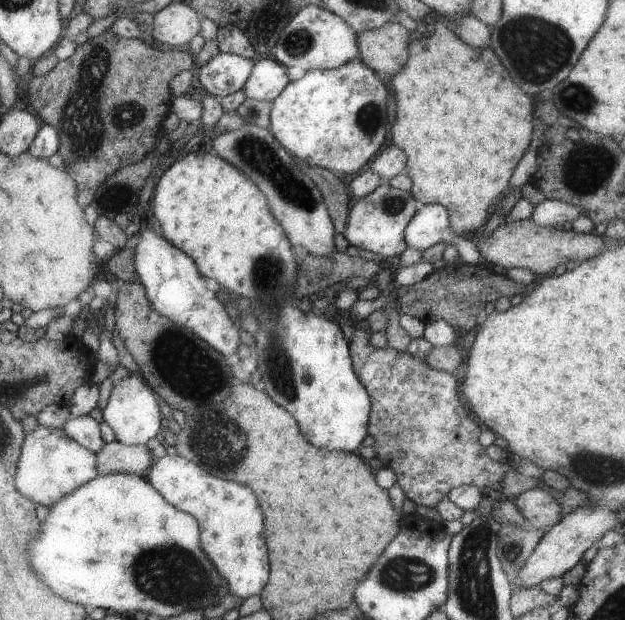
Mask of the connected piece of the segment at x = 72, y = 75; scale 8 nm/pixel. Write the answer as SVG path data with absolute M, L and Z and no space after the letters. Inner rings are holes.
M107 29L79 45L72 56L59 61L47 74L28 77L29 100L36 116L43 124L51 124L58 133L61 132L61 152L56 153L63 157L66 171L76 179L81 202L92 202L93 194L109 174L131 162L143 160L145 154L155 148L158 128L171 112L174 99L170 91L171 79L195 66L195 55L190 51L152 48L141 37L126 39Z

